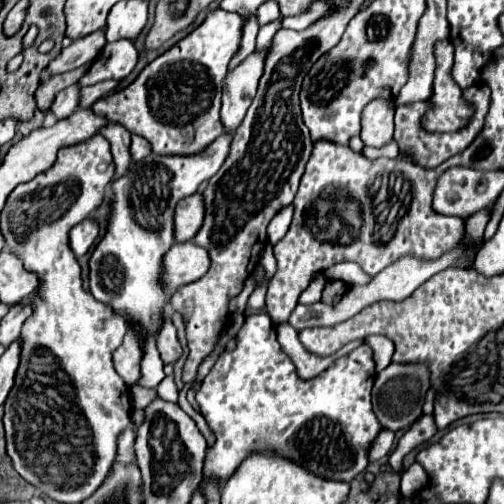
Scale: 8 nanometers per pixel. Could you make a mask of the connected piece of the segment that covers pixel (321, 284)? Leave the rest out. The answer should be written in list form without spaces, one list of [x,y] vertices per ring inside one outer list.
[[[319,273],[317,279],[313,279],[311,285],[303,291],[303,295],[299,297],[299,303],[303,303],[303,305],[311,305],[311,303],[321,301],[321,295],[323,295],[325,285],[327,285],[327,277],[325,277],[323,273]]]

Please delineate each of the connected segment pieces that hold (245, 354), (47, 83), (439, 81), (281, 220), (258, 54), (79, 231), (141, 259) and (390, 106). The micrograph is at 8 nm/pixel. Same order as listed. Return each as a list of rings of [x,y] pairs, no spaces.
[[[263,313],[247,317],[245,325],[239,331],[237,347],[231,353],[221,353],[221,357],[215,361],[209,375],[197,389],[199,411],[217,437],[215,445],[207,449],[203,475],[215,477],[225,483],[229,475],[233,475],[233,469],[237,469],[247,457],[247,453],[263,451],[271,455],[279,453],[287,459],[293,459],[325,479],[353,481],[359,473],[365,471],[369,463],[367,457],[371,443],[383,429],[371,409],[371,387],[375,375],[373,351],[369,345],[361,345],[349,355],[337,359],[337,363],[333,363],[321,375],[309,381],[299,379],[293,361],[287,357],[277,341],[275,323]]]
[[[81,67],[81,71],[69,71],[69,75],[55,75],[53,79],[45,79],[45,73],[43,73],[41,85],[39,85],[37,95],[35,95],[35,97],[37,97],[37,107],[39,107],[39,111],[47,113],[49,107],[51,107],[51,103],[53,103],[53,99],[55,99],[55,95],[57,95],[61,89],[77,83],[85,71],[87,71],[87,67]]]
[[[437,41],[435,43],[435,79],[433,79],[433,93],[427,99],[431,103],[429,111],[421,117],[421,127],[425,131],[457,131],[465,127],[471,117],[473,109],[461,97],[461,89],[451,81],[449,67],[453,63],[451,43]]]
[[[285,207],[285,211],[279,211],[273,217],[273,221],[267,227],[267,237],[269,237],[271,245],[275,245],[277,241],[281,241],[285,237],[289,223],[291,223],[291,217],[293,217],[293,207]]]
[[[269,49],[253,51],[245,61],[241,61],[235,69],[231,69],[227,73],[225,83],[223,83],[223,107],[221,107],[221,121],[225,125],[225,131],[235,131],[241,125],[241,119],[245,117],[245,113],[247,113],[249,105],[251,105],[251,99],[255,97],[257,83],[259,83],[261,75],[263,75],[267,53],[269,53]]]
[[[85,219],[73,227],[73,231],[69,235],[69,245],[71,245],[73,253],[77,257],[81,257],[91,249],[91,245],[95,243],[97,237],[99,237],[99,221],[97,219]]]
[[[223,133],[201,155],[193,159],[161,159],[161,155],[149,155],[141,163],[133,163],[133,171],[125,179],[113,181],[113,205],[111,221],[105,237],[95,247],[89,267],[91,295],[123,317],[129,327],[127,335],[113,351],[113,363],[117,373],[125,379],[127,387],[135,387],[141,379],[143,343],[147,337],[155,337],[161,331],[167,313],[167,289],[163,285],[163,257],[175,243],[173,215],[175,205],[193,195],[199,185],[211,179],[229,155],[229,147],[235,133]]]
[[[373,99],[361,115],[361,139],[365,145],[381,147],[393,137],[393,113],[395,103],[385,99]]]

